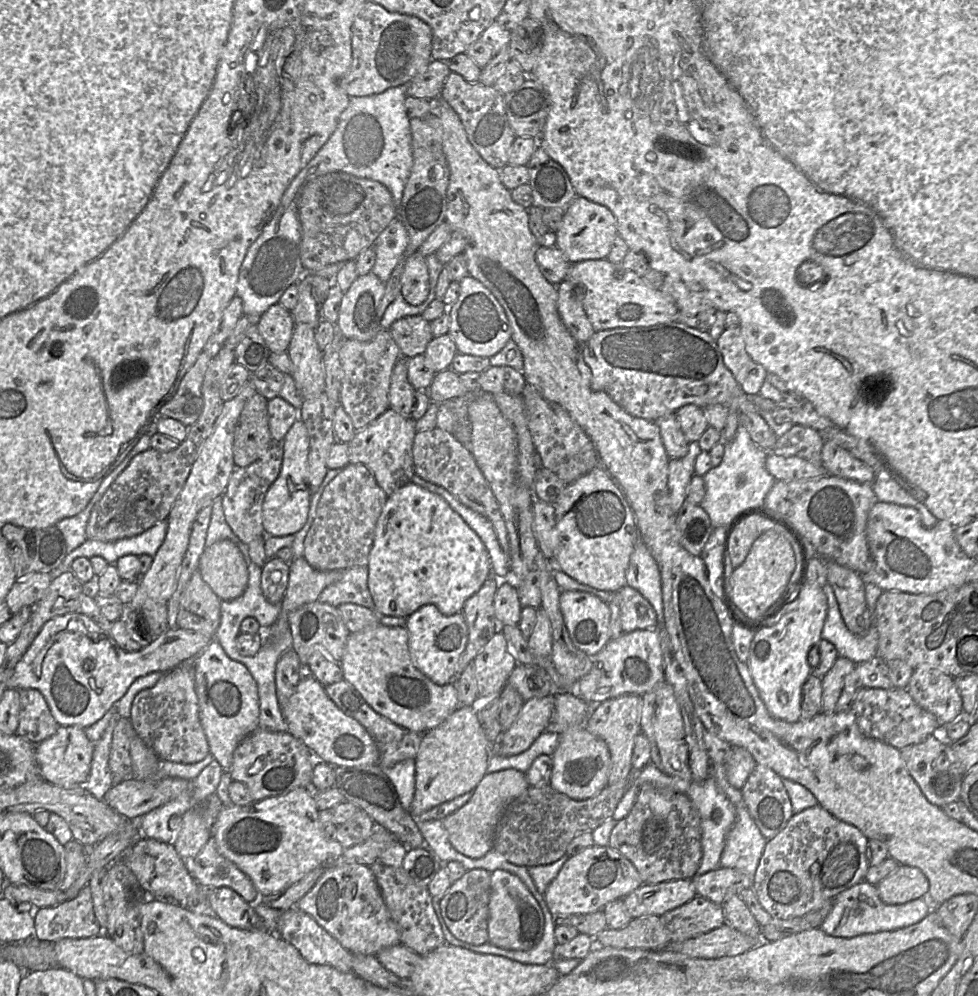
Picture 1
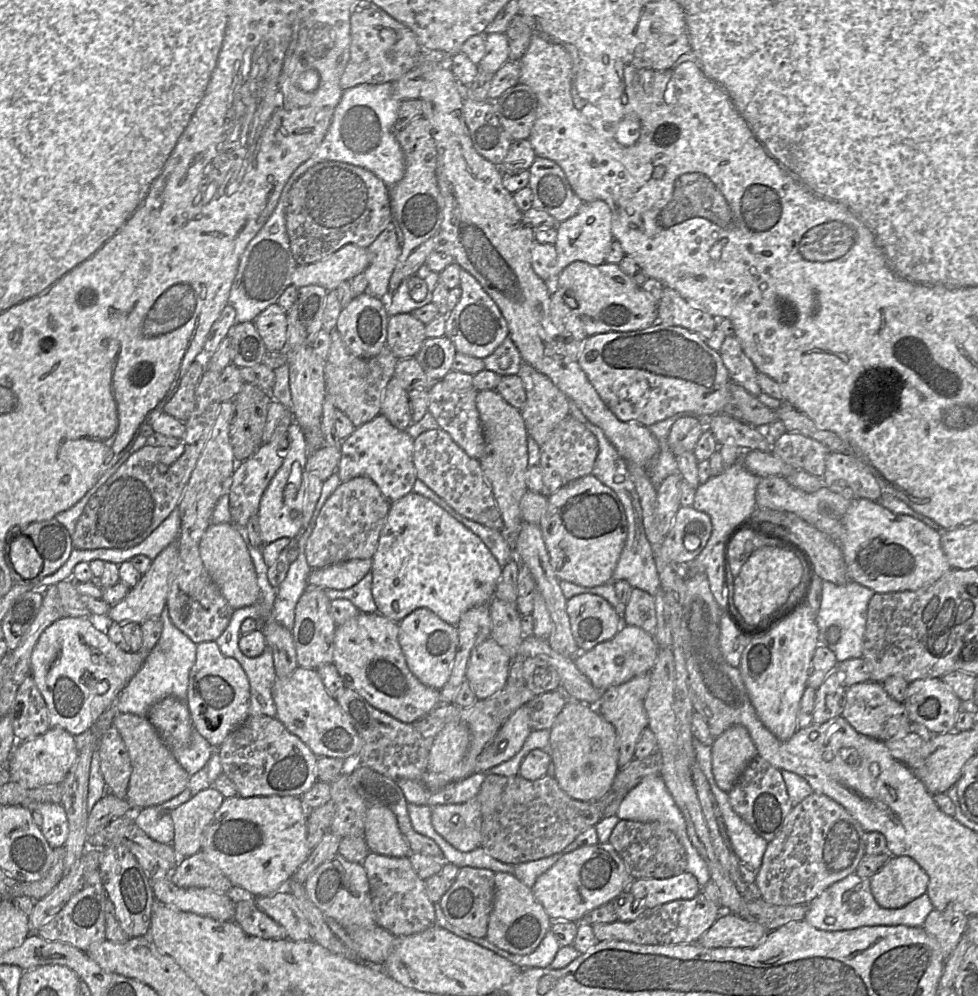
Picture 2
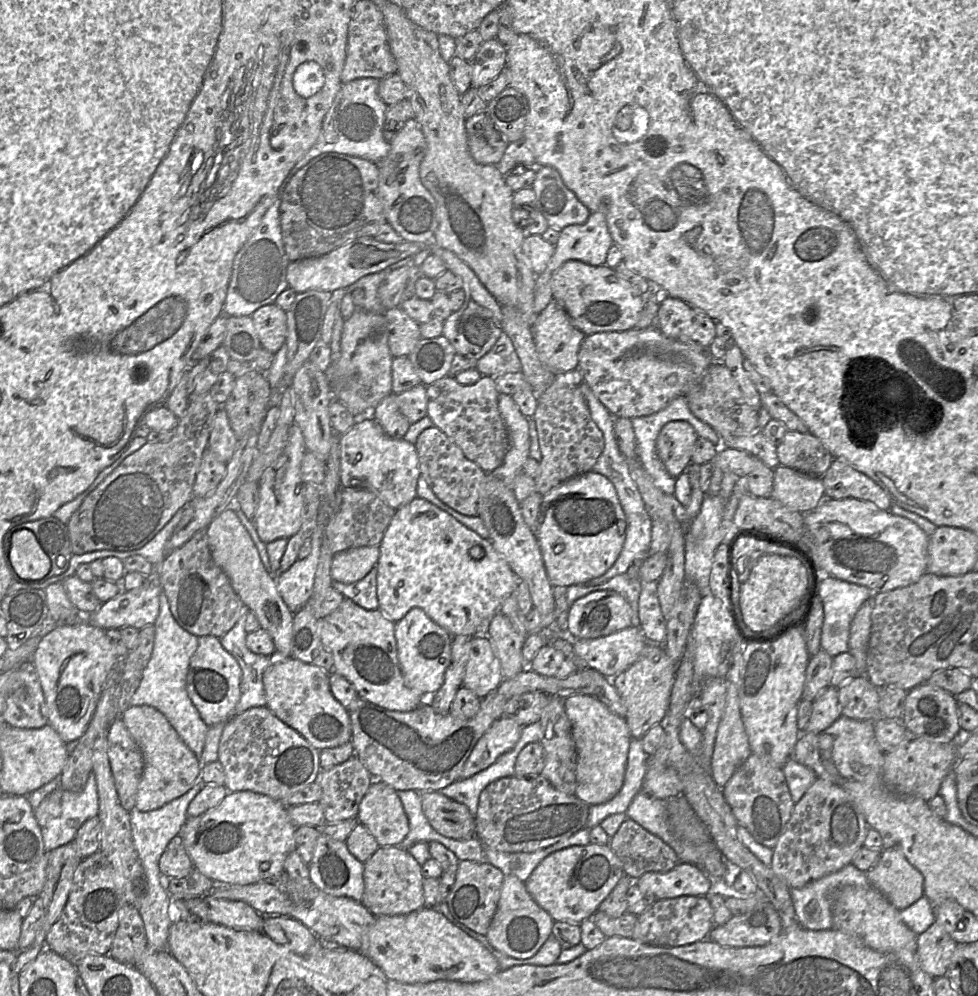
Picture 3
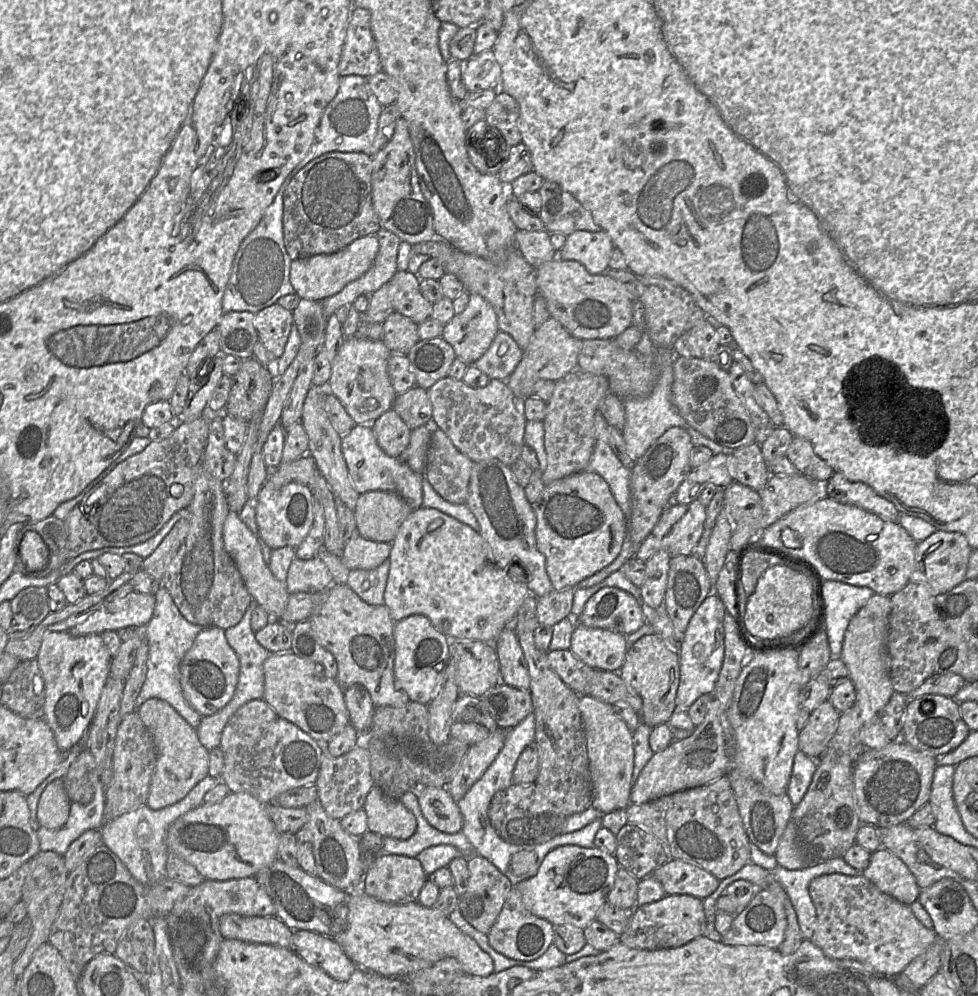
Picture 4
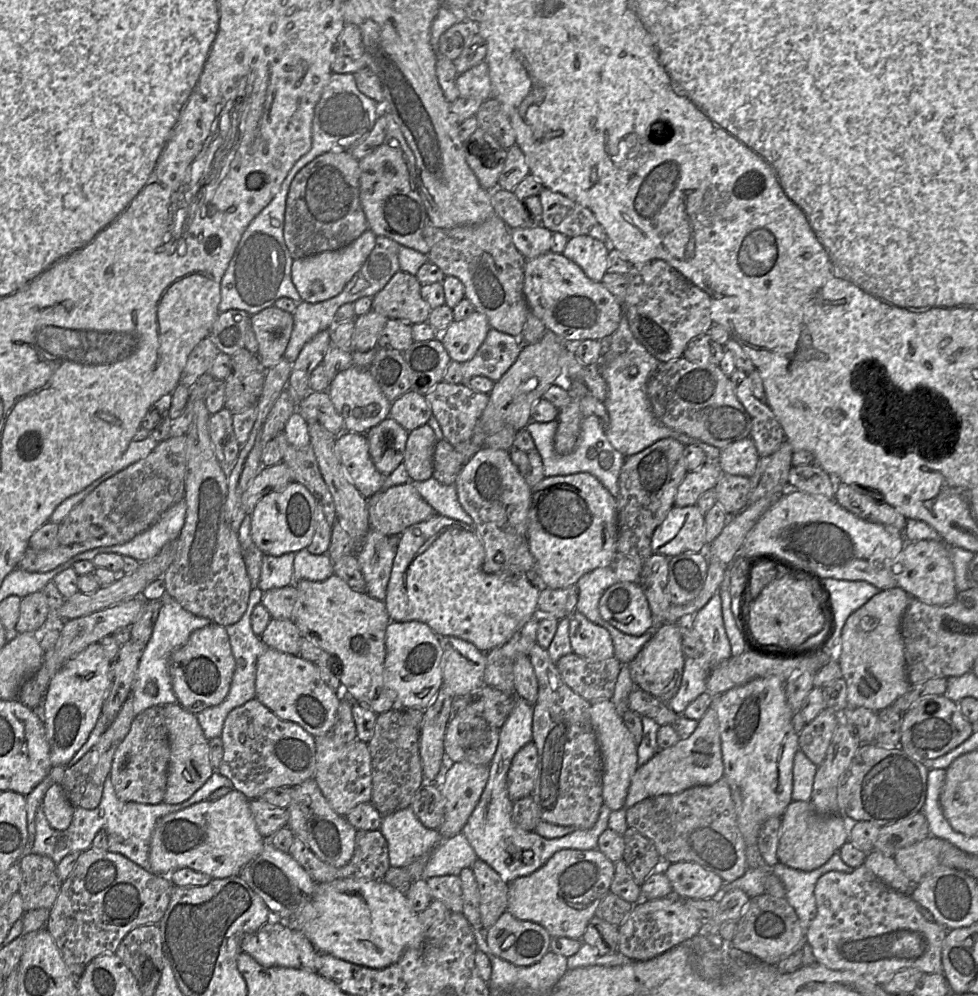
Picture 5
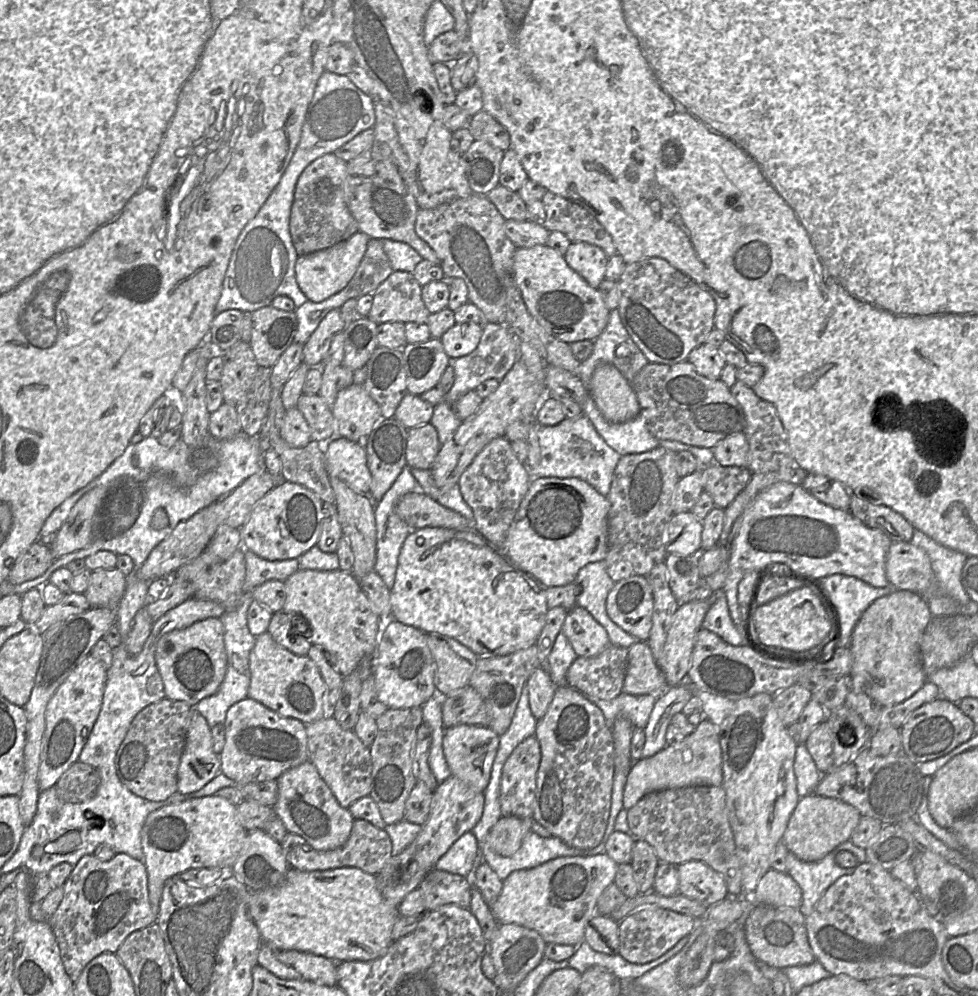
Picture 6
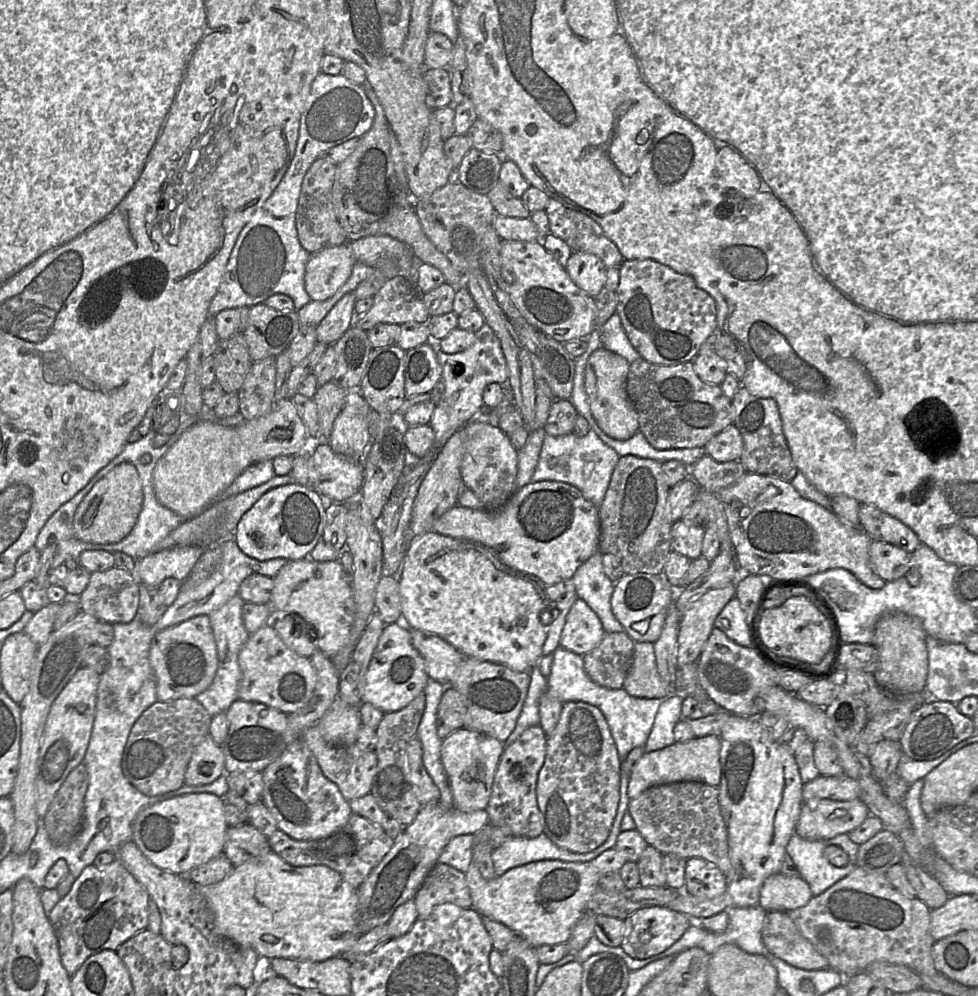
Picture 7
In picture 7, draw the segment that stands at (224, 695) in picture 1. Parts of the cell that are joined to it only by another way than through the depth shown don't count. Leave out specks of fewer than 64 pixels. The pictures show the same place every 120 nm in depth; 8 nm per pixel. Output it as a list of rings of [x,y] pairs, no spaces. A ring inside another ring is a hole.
[[[199,615],[156,633],[149,659],[156,678],[158,701],[195,698],[210,686],[218,668],[210,617]]]

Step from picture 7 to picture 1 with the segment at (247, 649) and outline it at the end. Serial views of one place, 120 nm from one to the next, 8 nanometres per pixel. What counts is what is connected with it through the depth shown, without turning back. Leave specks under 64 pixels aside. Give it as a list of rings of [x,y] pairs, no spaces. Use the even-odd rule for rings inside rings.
[[[312,675],[300,679],[295,692],[281,709],[288,732],[305,744],[317,761],[333,767],[368,767],[377,765],[379,751],[367,730],[344,714],[328,697],[324,686]]]

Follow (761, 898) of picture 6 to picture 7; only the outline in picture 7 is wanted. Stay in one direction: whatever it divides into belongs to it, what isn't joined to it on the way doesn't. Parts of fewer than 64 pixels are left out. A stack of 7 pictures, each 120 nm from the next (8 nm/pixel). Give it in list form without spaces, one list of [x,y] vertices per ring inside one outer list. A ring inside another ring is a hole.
[[[779,872],[764,881],[759,905],[767,912],[790,912],[805,906],[813,897],[809,884],[800,876],[786,876]]]

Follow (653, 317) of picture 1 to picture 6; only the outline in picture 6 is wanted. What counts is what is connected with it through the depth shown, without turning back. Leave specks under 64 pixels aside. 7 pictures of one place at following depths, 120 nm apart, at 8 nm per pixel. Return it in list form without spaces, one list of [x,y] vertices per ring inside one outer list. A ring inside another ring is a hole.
[[[536,245],[517,248],[513,275],[530,314],[557,339],[571,344],[594,341],[605,329],[610,311],[597,288],[591,287],[553,248]]]

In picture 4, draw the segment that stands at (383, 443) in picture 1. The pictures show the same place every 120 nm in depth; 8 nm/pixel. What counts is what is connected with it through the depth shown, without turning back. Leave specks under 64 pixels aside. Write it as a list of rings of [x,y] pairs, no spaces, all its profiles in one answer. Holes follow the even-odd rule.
[[[355,424],[342,435],[341,449],[351,481],[359,494],[367,491],[388,491],[401,496],[413,510],[423,506],[423,474],[414,472],[401,458],[388,456],[377,444],[371,424]]]

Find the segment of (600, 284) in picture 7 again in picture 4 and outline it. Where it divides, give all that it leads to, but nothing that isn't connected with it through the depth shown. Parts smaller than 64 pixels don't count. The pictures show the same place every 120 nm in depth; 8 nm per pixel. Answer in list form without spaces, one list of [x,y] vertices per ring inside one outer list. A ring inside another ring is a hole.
[[[577,230],[566,237],[556,256],[562,260],[578,261],[589,273],[597,275],[608,270],[613,249],[614,244],[604,230]]]

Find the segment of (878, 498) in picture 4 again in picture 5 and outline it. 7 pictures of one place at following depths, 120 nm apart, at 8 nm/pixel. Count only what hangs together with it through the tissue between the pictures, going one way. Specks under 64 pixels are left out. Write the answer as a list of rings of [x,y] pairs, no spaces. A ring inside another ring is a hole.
[[[836,481],[834,500],[859,518],[878,523],[903,533],[907,519],[894,507],[882,500],[876,500],[866,489]]]

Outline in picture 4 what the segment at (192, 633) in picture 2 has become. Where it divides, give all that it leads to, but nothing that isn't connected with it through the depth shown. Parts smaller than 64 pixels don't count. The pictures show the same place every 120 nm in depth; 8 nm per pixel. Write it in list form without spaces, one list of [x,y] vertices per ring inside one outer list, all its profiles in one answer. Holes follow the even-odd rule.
[[[198,465],[194,496],[185,510],[189,531],[162,578],[182,616],[191,624],[203,628],[218,627],[224,631],[237,625],[249,607],[252,597],[223,543],[223,527],[230,512],[226,482],[221,482]]]

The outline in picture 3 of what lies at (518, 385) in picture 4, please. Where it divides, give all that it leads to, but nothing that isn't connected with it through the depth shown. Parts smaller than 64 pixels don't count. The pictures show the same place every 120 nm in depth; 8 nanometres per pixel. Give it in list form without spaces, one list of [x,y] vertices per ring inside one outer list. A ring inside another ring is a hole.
[[[554,298],[535,317],[533,337],[538,357],[555,375],[578,368],[578,353],[585,336]]]

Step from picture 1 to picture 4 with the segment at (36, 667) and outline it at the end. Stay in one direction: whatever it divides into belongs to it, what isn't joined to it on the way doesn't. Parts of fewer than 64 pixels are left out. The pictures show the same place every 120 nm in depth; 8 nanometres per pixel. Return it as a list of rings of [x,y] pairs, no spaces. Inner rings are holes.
[[[55,631],[43,639],[36,660],[45,683],[44,720],[51,728],[58,748],[62,752],[67,752],[81,739],[83,742],[88,733],[102,690],[109,677],[112,657],[101,635],[77,637],[68,631]]]

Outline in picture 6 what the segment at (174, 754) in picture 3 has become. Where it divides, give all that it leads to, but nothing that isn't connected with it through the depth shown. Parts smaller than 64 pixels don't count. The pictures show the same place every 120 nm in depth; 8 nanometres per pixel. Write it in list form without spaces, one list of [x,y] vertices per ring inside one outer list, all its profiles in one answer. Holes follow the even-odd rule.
[[[193,709],[177,772],[177,792],[189,794],[202,789],[220,770],[220,756],[213,750],[211,727]]]

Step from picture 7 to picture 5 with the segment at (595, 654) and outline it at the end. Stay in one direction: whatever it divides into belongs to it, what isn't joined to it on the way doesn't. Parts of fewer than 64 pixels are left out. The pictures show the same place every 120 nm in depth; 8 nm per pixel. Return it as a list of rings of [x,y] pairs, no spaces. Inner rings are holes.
[[[574,652],[556,663],[562,680],[589,703],[612,699],[622,665],[615,656],[593,662]]]

